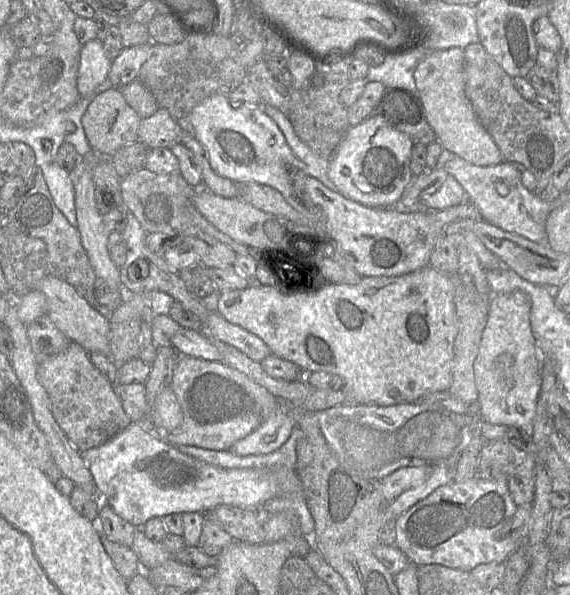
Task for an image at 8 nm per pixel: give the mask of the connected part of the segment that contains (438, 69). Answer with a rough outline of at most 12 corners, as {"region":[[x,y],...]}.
{"region":[[463,49],[430,53],[414,80],[445,150],[503,161],[465,95]]}

